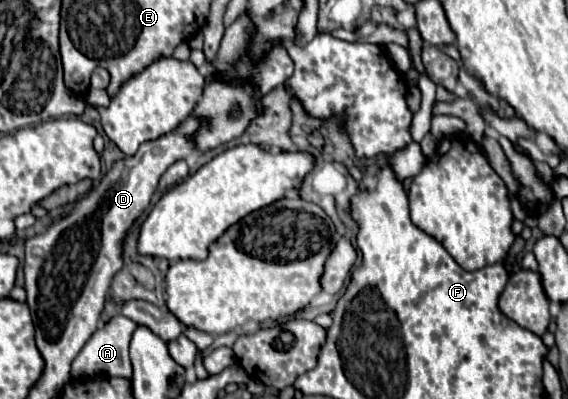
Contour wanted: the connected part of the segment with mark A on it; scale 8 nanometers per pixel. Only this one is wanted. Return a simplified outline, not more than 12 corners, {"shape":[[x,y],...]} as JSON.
{"shape":[[134,321],[98,329],[72,363],[72,375],[132,379]]}

